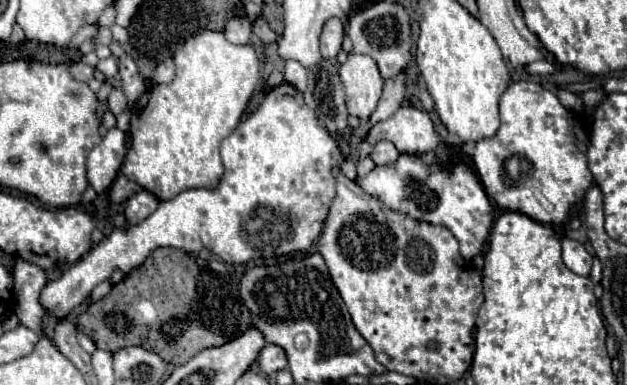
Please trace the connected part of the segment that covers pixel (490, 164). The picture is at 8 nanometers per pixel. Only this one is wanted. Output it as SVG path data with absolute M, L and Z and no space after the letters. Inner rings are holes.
M516 81L508 85L504 95L500 97L500 129L496 137L478 141L472 161L488 197L492 197L502 209L524 213L532 221L544 225L560 225L568 217L570 209L584 197L586 189L592 185L592 173L586 163L586 149L586 129L558 101L552 91L532 81Z

